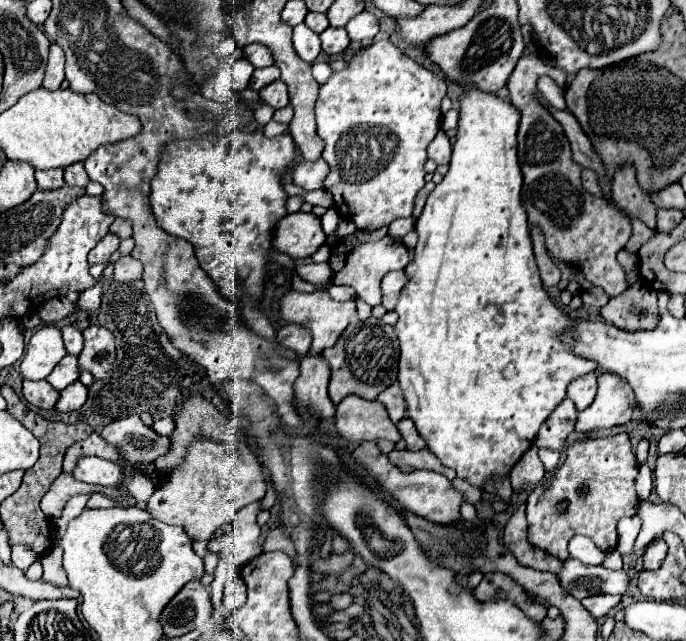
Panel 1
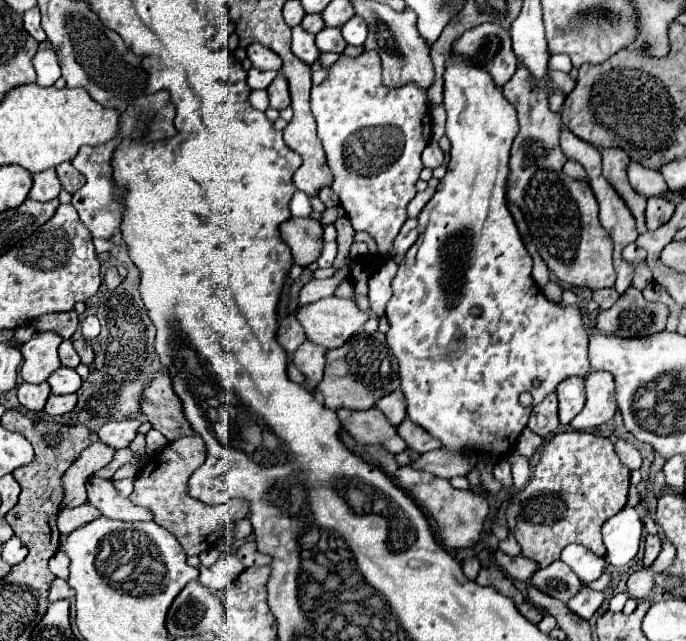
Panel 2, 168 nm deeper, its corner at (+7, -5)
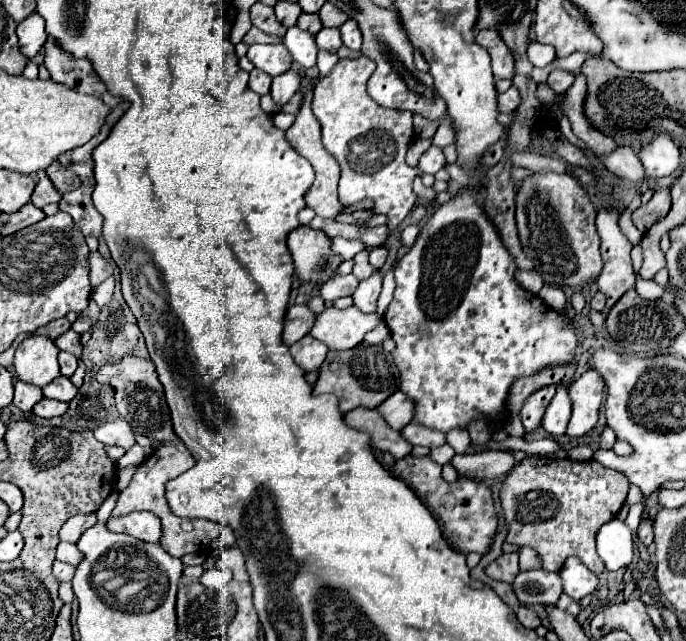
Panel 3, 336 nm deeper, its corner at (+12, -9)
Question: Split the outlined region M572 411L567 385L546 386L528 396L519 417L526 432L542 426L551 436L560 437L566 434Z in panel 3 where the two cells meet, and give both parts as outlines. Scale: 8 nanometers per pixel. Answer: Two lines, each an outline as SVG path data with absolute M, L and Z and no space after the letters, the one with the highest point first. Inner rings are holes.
M557 385L556 394L550 400L550 404L542 416L541 426L551 436L560 437L566 434L572 411L567 385Z
M557 386L541 387L536 390L535 394L531 394L527 398L520 409L519 417L526 432L532 432L540 428L542 416L546 412L546 407L550 404L550 400L556 394Z

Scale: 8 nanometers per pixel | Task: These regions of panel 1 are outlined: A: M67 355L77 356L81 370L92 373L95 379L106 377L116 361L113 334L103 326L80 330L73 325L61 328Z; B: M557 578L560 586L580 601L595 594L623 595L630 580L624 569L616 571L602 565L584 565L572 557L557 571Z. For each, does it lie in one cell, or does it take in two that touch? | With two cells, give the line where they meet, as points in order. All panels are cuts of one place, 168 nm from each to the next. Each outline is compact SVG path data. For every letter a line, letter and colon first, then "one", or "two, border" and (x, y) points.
A: two, border (82, 330), (83, 348), (78, 357)
B: one

